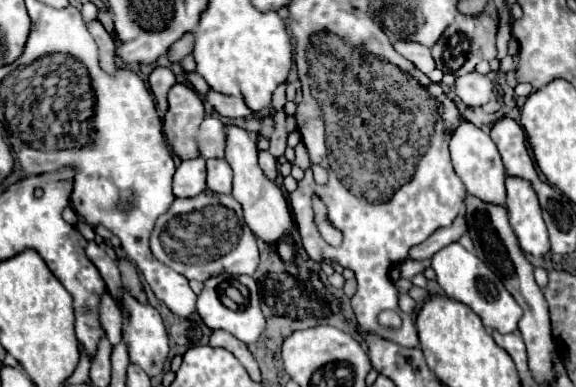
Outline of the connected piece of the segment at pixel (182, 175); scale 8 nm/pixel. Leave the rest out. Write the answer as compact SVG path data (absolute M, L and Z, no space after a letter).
M195 157L181 161L173 177L173 195L175 197L195 197L205 191L205 159Z

